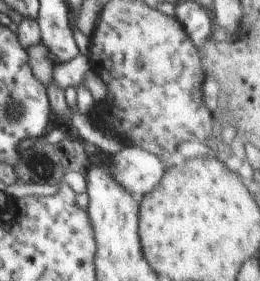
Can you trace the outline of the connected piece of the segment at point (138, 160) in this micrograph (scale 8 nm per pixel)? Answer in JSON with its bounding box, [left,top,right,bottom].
[109,145,166,195]

